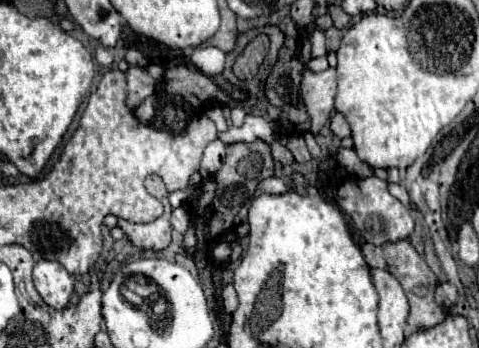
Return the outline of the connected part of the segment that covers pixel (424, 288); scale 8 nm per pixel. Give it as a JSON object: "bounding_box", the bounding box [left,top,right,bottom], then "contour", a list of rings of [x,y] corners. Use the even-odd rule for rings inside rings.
{"bounding_box":[363,239,445,329],"contour":[[[405,239],[405,241],[397,241],[397,243],[385,243],[385,245],[371,245],[365,243],[363,245],[363,257],[367,261],[369,267],[379,267],[379,269],[387,269],[391,275],[397,277],[397,281],[403,285],[405,295],[409,299],[411,311],[409,311],[409,319],[407,323],[411,325],[411,329],[429,329],[439,325],[445,319],[445,309],[439,307],[433,299],[435,293],[435,285],[437,285],[437,277],[435,273],[427,267],[425,259],[415,251],[415,247]]]}

